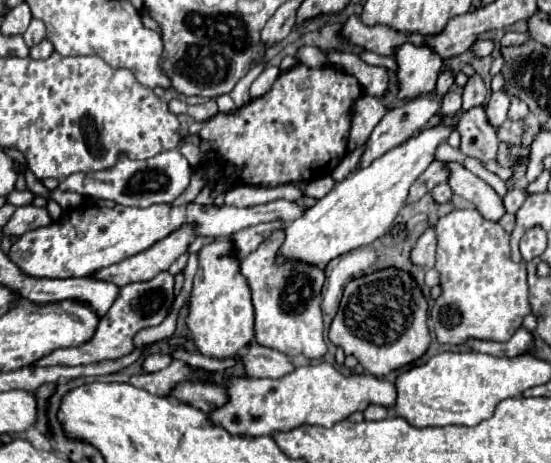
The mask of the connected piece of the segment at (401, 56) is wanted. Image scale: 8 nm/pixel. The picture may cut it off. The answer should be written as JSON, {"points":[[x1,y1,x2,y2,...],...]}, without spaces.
{"points":[[406,41,394,49,394,59,398,63,394,75,398,79,400,99,434,95,444,59,432,47,414,45,412,41]]}

